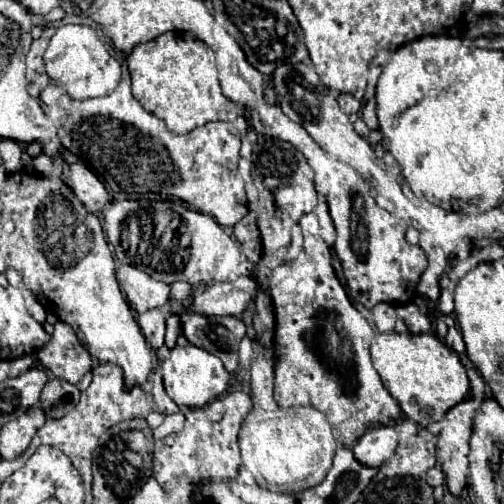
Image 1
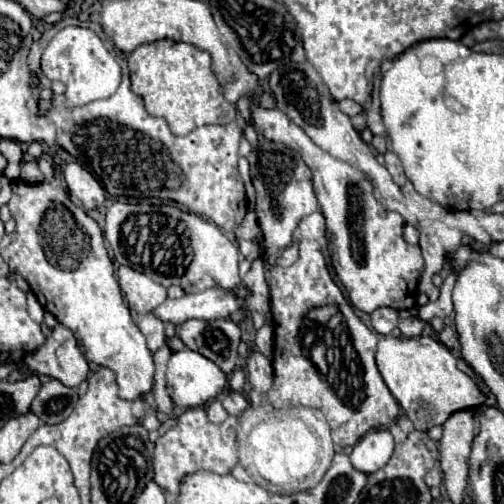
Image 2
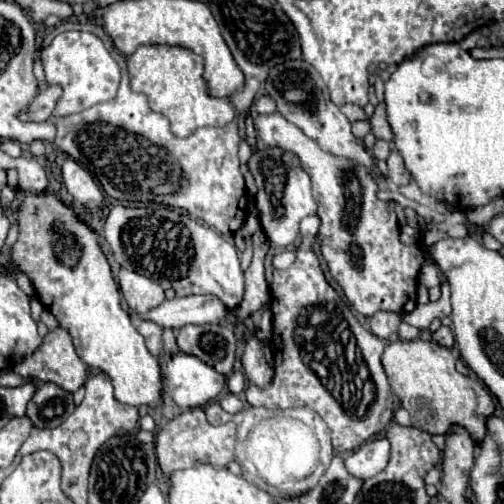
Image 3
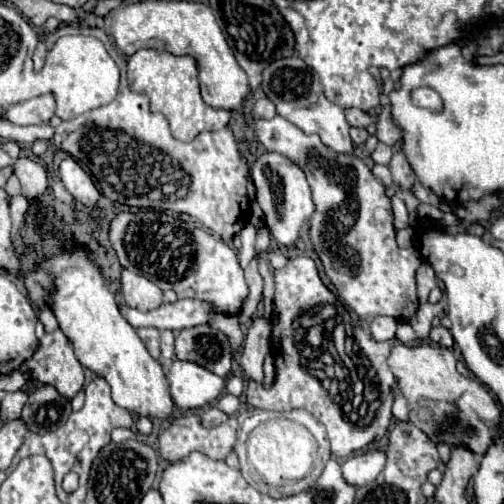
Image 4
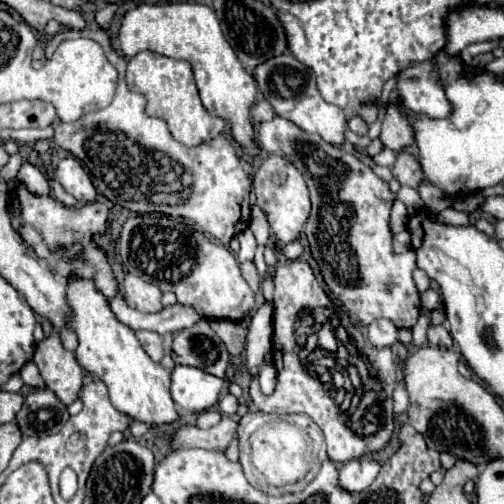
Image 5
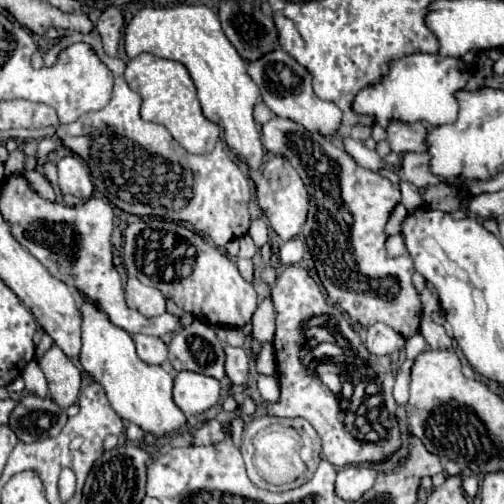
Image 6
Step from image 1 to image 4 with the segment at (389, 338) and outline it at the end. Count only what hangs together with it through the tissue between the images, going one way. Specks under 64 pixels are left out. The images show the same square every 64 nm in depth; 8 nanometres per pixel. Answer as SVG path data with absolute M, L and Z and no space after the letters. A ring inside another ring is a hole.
M396 344L388 356L388 366L398 380L400 394L408 402L410 422L426 432L432 442L446 442L450 446L464 444L476 454L484 454L500 426L500 408L482 382L464 378L456 370L456 356L452 350L436 344L406 346Z

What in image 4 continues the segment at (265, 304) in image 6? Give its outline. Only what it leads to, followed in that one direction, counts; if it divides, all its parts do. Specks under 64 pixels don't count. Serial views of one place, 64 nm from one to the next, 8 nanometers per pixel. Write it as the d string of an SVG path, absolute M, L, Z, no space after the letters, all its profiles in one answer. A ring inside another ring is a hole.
M256 318L248 330L244 350L238 356L246 376L258 384L264 382L264 356L270 352L270 324L264 318Z

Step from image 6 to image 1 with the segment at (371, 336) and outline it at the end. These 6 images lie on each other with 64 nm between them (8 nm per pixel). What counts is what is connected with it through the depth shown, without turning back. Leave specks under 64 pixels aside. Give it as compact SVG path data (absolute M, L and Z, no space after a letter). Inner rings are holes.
M376 304L370 310L370 322L374 324L374 328L378 332L392 332L396 316L394 316L394 308L390 304Z

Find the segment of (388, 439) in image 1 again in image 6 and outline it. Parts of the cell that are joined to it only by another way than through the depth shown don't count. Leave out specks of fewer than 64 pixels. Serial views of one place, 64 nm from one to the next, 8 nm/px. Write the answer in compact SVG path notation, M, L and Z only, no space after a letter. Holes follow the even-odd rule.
M350 464L338 472L336 492L344 500L358 500L376 480L376 470L368 464Z

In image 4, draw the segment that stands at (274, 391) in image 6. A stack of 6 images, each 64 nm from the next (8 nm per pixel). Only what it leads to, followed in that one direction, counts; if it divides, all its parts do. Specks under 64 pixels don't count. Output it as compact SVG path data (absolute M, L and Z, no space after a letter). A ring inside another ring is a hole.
M268 354L266 356L263 370L264 370L263 386L269 389L275 378L274 357L272 356L272 354Z

